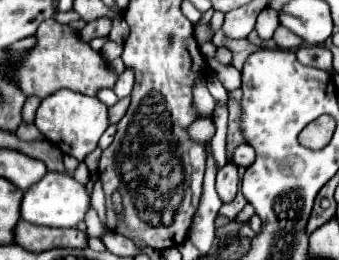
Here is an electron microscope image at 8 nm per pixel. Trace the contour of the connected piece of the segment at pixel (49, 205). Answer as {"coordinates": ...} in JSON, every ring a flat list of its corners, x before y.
{"coordinates":[[48,172,38,184,34,184,30,190,26,190,20,214,22,220,30,224,40,224,40,226,54,226,54,228,76,228,86,212,90,208,90,194,88,188,80,182,76,182,70,174,66,172]]}

